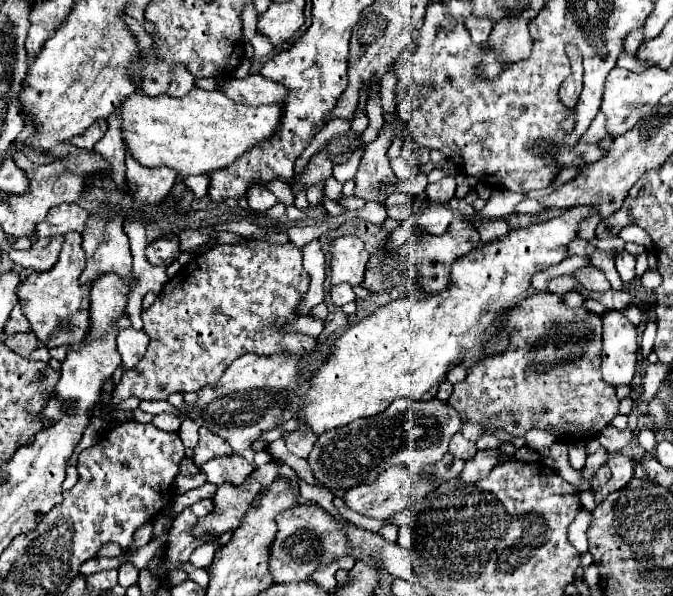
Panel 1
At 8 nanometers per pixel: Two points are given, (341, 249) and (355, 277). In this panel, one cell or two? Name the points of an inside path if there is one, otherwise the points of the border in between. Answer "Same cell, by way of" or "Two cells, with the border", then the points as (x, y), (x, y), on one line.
Same cell, by way of (349, 251)

